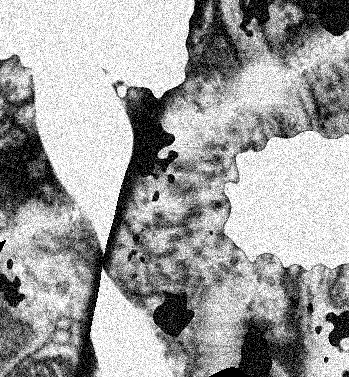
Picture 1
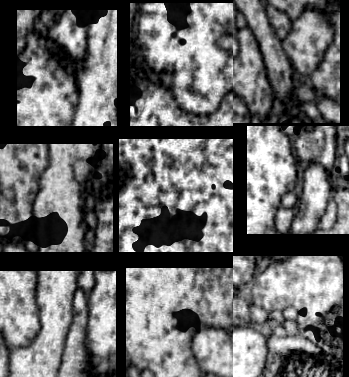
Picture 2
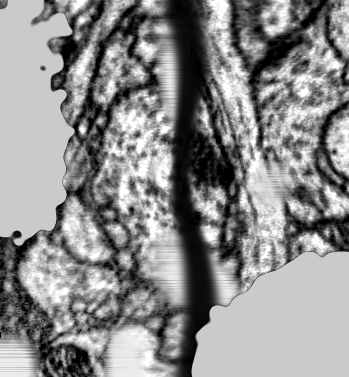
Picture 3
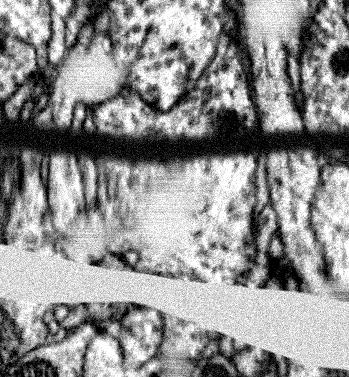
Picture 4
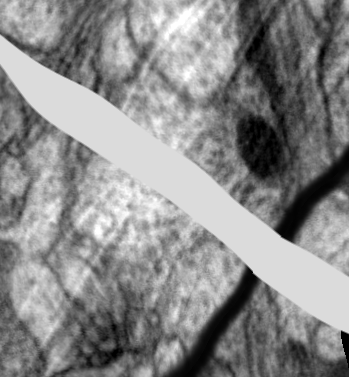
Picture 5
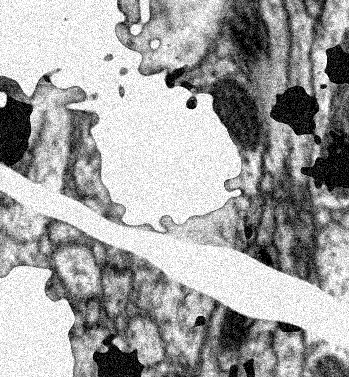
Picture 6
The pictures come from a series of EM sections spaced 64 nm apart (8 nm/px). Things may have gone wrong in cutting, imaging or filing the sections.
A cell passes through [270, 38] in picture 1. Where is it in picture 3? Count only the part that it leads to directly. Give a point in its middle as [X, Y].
[278, 25]

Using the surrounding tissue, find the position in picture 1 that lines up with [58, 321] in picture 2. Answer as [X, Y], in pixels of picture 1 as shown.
[312, 282]

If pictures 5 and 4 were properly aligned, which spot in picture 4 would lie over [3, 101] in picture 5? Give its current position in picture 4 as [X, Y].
[11, 68]

